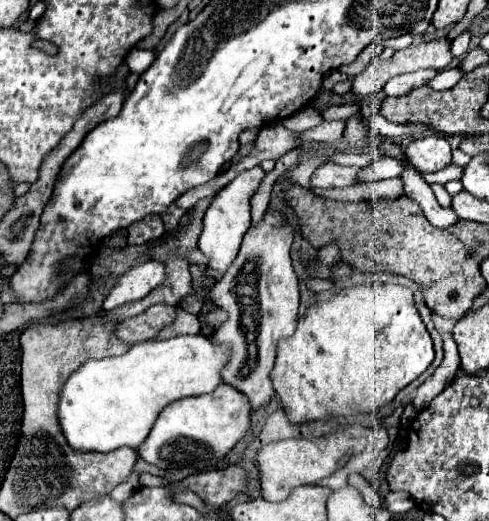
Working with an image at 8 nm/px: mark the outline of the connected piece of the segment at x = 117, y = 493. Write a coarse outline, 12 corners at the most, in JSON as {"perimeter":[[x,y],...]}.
{"perimeter":[[131,474],[110,493],[123,503],[140,487],[139,475]]}

